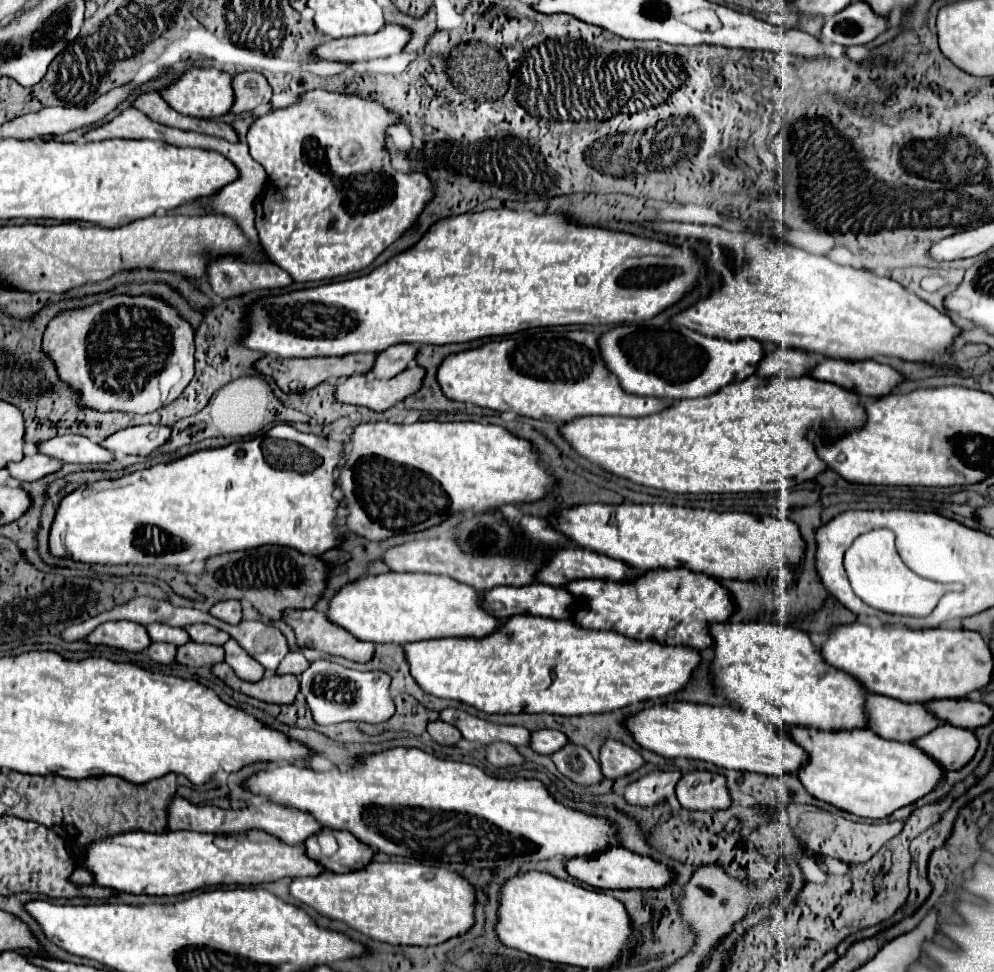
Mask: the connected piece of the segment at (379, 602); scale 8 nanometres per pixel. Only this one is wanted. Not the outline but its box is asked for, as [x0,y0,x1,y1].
[329,574,501,644]

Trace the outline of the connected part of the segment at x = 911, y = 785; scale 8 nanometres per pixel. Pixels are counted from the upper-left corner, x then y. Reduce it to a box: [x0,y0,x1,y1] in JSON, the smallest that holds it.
[789,728,945,820]

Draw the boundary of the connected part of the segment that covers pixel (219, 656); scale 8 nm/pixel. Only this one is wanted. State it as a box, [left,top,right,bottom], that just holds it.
[175,642,223,668]

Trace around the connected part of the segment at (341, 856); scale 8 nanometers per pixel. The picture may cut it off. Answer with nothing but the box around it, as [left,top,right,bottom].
[305,830,375,874]

